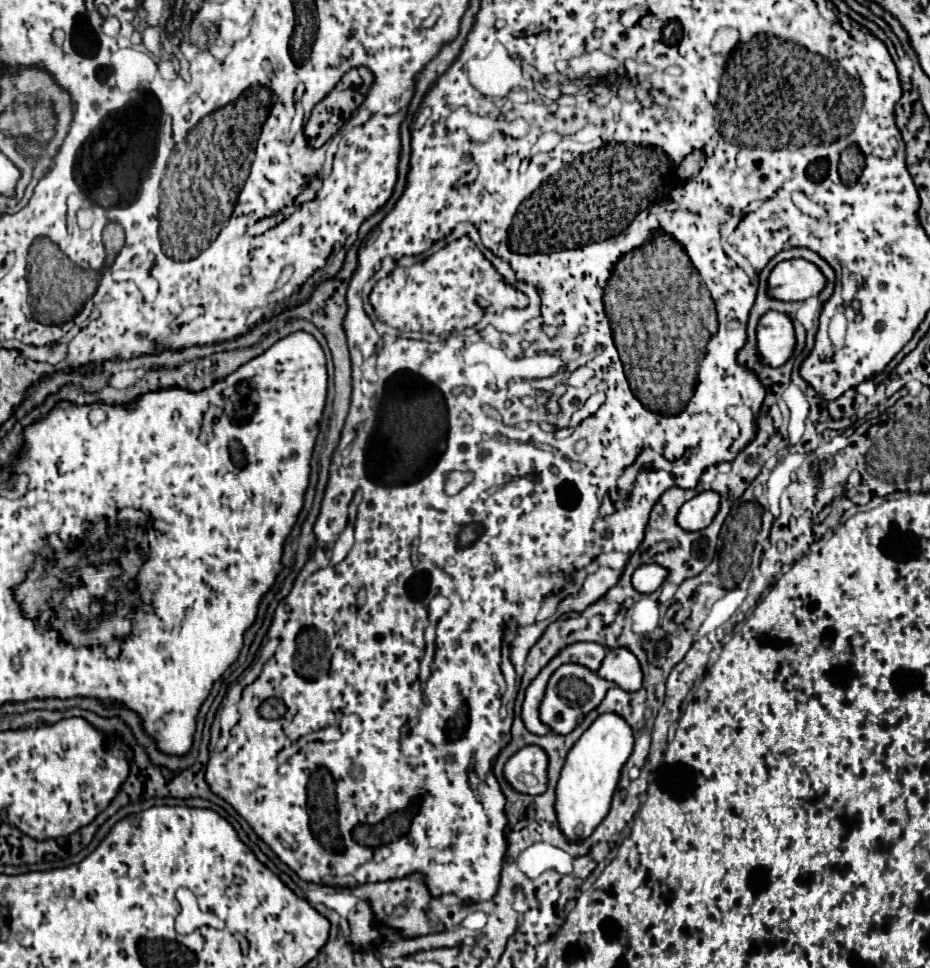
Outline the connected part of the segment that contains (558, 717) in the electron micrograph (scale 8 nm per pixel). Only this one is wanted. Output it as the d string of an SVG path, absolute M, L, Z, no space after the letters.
M563 664L559 666L547 682L545 698L539 708L539 718L557 734L569 734L577 724L583 722L585 714L589 714L605 696L609 688L607 680L601 680L597 672L581 666L581 664Z

